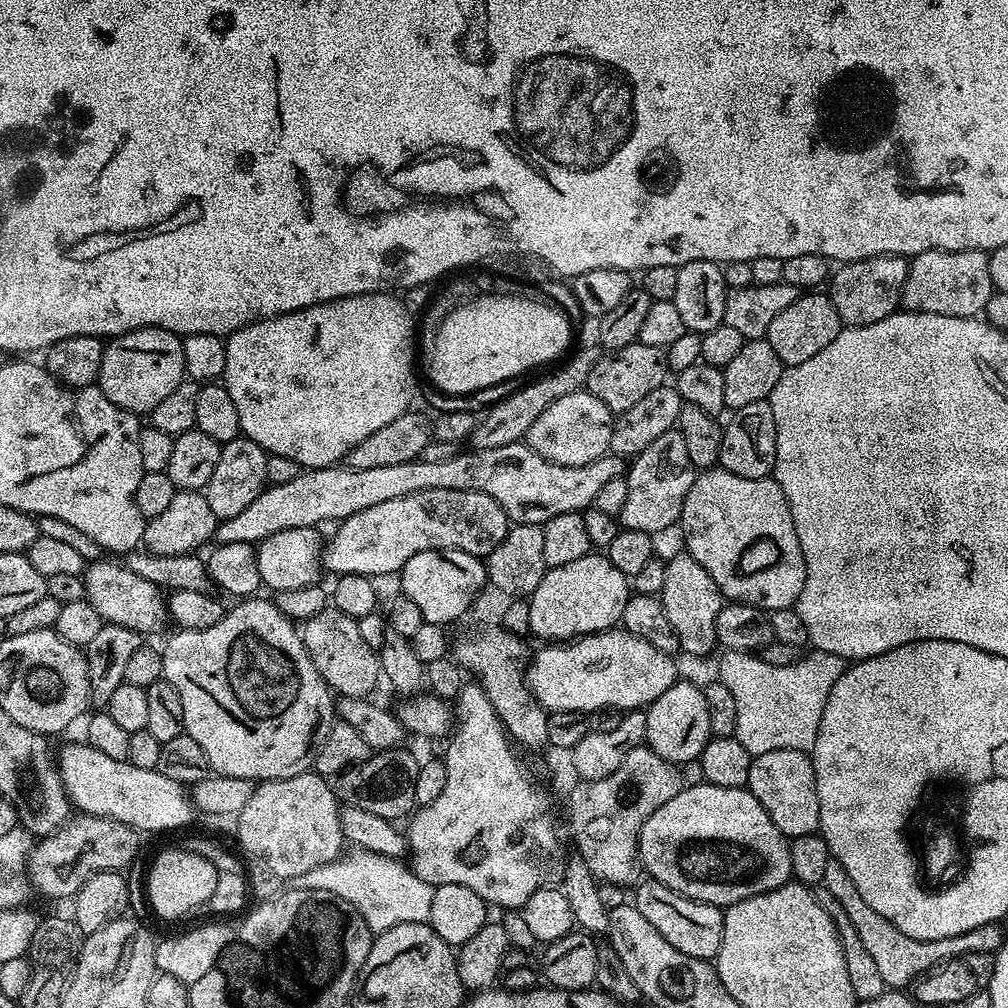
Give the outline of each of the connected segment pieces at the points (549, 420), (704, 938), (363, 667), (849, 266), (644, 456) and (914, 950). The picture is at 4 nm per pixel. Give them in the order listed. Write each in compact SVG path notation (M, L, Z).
M587 390L571 392L558 398L558 402L550 402L550 406L538 414L534 426L530 426L526 443L550 462L562 466L582 466L608 452L613 419L614 413L606 406L606 402L594 398L594 394Z
M645 879L645 884L636 888L634 907L674 950L682 950L682 954L690 954L690 958L698 958L709 962L715 961L722 946L722 930L724 929L724 913L713 904L698 902L662 886L656 880Z
M329 606L314 618L303 621L302 635L318 674L327 682L329 689L340 696L364 698L372 694L376 683L381 683L382 673L377 649L362 642L362 634L358 634L356 622L352 616L342 614L336 607Z
M871 256L865 260L849 260L831 273L830 295L834 310L838 310L845 325L861 328L891 316L901 307L900 295L906 282L909 261L903 256Z
M678 430L662 434L662 438L650 442L642 454L631 461L626 472L626 506L622 506L618 520L630 530L642 530L659 534L675 525L682 514L686 494L696 481L698 470L690 462L686 450L686 438Z
M834 859L828 861L822 887L830 890L830 894L834 894L838 906L846 912L846 918L854 924L854 930L858 932L862 946L866 946L867 952L872 955L878 971L882 974L882 982L892 990L907 989L917 976L922 975L935 964L950 959L951 956L995 953L996 949L1006 940L999 923L978 926L966 934L958 934L941 940L910 938L906 934L902 934L902 930L898 930L898 926L894 926L889 920L882 918L882 914L878 914L876 910L870 910L870 906L866 906L866 900L862 898L862 894L858 894L858 886L854 886L854 882L850 882L850 874L846 874L843 866Z

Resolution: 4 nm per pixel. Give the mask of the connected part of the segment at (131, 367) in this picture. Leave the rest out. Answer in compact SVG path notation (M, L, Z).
M139 328L111 337L105 343L102 354L102 370L98 381L100 392L122 410L151 414L154 406L178 390L180 383L186 379L183 345L183 339L175 332L161 328Z

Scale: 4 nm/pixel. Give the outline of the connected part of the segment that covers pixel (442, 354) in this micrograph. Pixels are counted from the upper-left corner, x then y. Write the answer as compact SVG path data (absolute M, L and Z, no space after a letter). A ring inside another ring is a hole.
M477 296L477 300L457 306L436 328L432 380L439 391L466 396L503 380L516 380L539 364L551 365L561 359L572 340L573 325L560 308L527 296Z

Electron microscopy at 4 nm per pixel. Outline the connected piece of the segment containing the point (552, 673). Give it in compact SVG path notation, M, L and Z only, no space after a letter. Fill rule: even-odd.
M623 627L609 628L606 632L593 632L571 642L556 642L544 646L540 653L531 657L526 668L526 683L536 700L549 713L582 712L590 713L599 708L619 708L621 710L640 710L653 704L658 697L666 694L678 679L676 664L671 655L624 631Z

